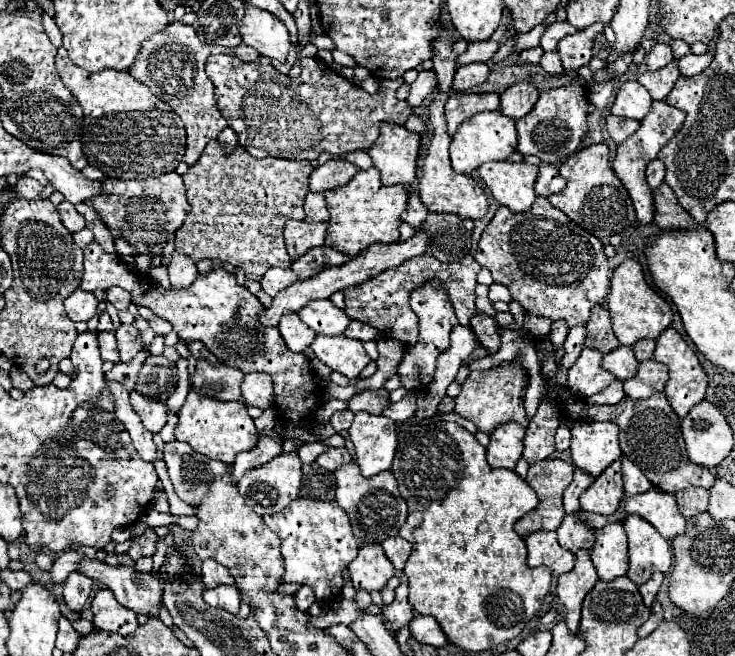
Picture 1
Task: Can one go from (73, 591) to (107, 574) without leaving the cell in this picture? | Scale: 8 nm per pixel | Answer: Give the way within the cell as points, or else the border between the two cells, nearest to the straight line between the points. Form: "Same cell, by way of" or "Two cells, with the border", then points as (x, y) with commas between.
Two cells, with the border (77, 572), (83, 573), (84, 575), (91, 577), (93, 580), (95, 580), (96, 583)

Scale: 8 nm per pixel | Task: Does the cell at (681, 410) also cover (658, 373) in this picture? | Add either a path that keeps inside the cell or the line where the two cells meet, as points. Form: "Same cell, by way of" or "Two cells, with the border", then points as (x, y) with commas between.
Two cells, with the border (653, 358), (658, 363), (663, 363), (664, 365), (666, 365), (666, 367), (668, 367), (669, 369), (669, 379), (666, 383), (664, 392)

